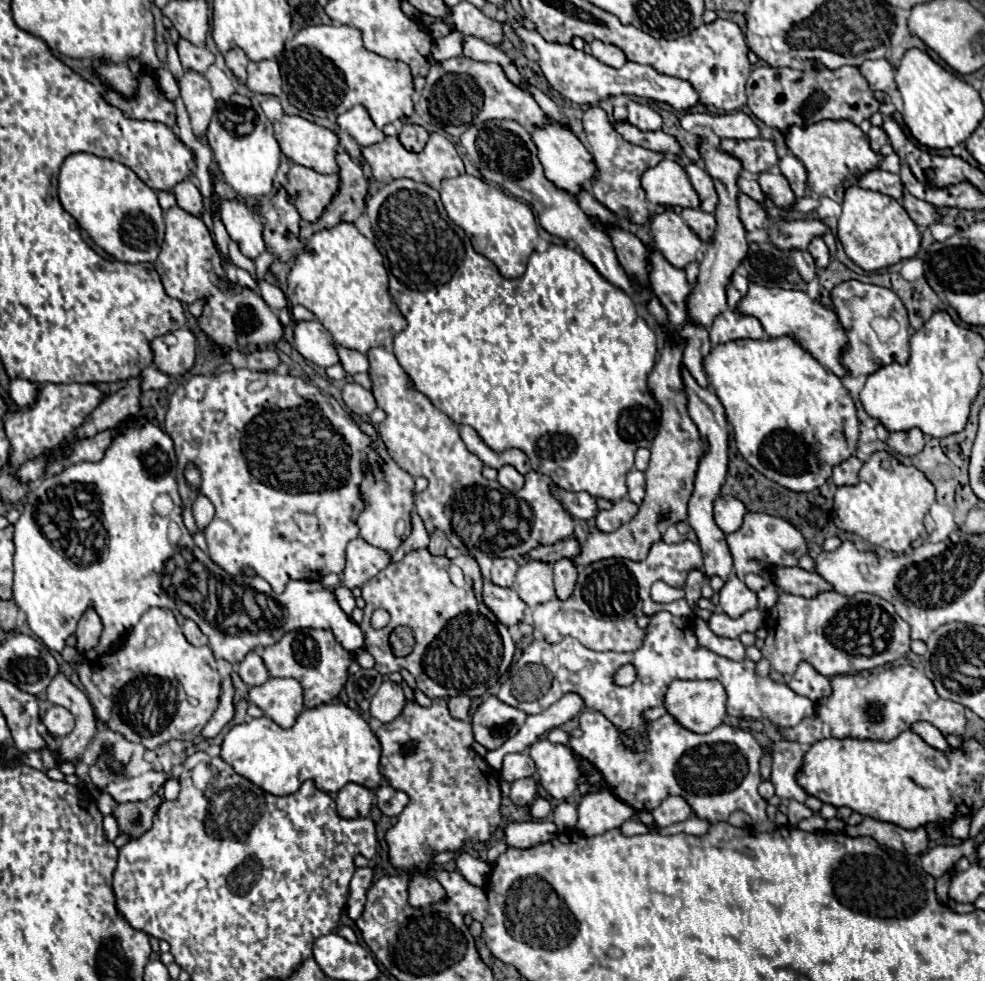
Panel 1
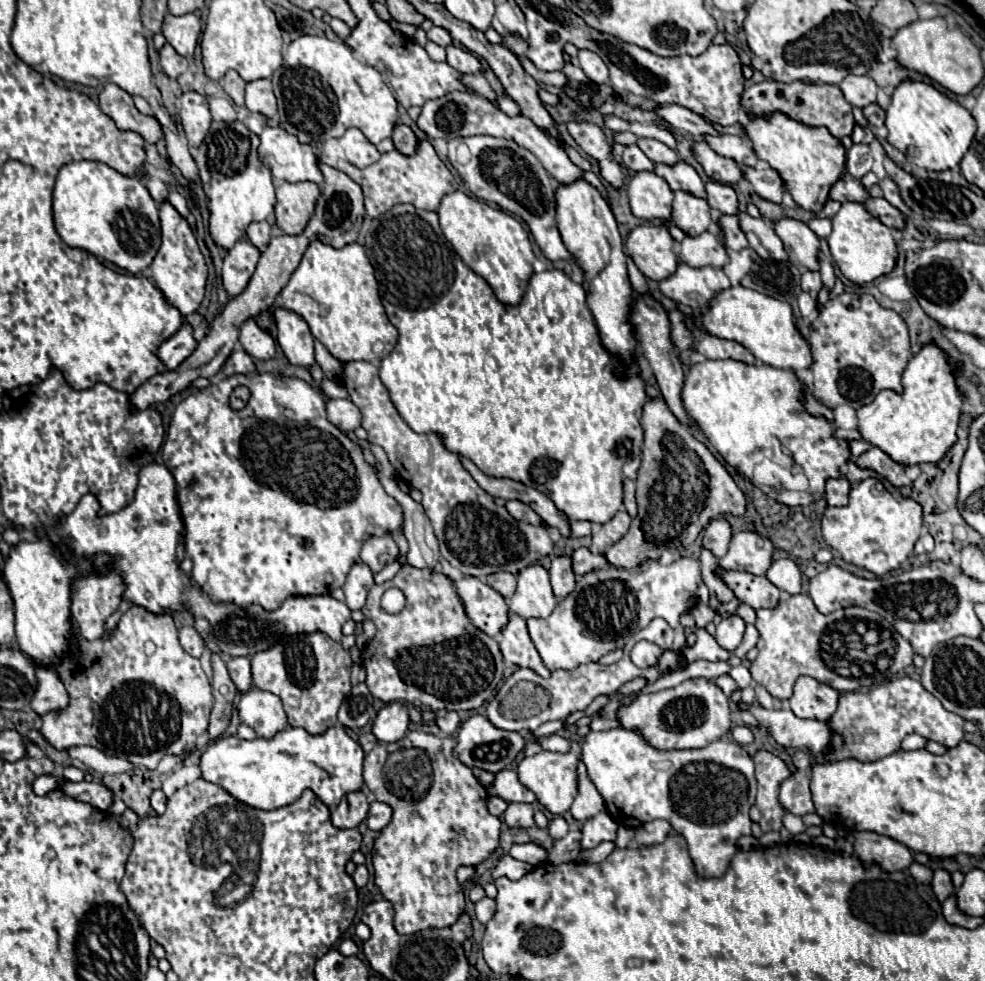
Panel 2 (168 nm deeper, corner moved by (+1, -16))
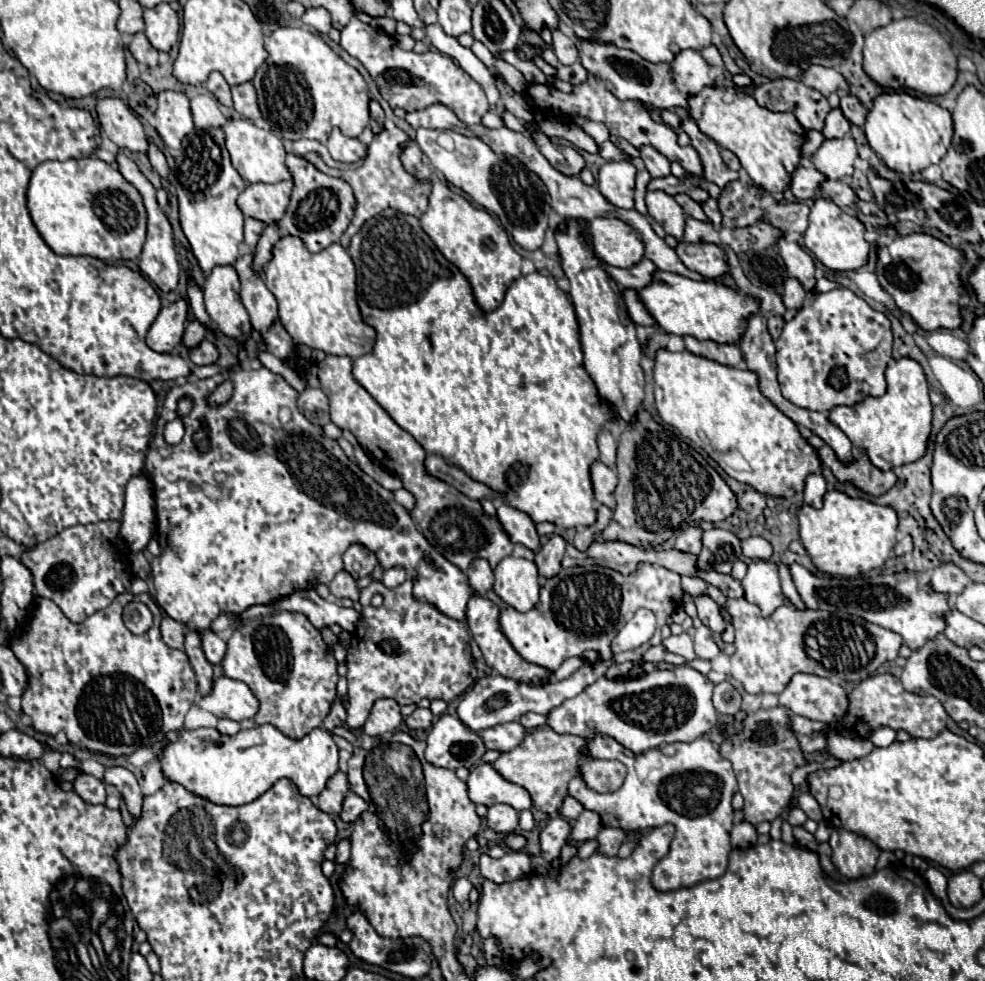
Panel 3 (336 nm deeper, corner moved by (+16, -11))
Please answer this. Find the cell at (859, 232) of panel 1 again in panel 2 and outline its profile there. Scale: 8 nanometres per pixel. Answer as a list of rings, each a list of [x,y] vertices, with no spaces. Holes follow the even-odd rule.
[[[845,202],[831,222],[833,222],[833,232],[827,238],[827,244],[833,260],[837,262],[845,278],[861,286],[893,270],[897,260],[897,244],[893,240],[893,234],[885,224],[875,220],[861,204]]]

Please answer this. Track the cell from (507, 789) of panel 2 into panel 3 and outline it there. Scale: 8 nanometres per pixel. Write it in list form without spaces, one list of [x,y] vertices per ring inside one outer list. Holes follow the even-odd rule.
[[[490,763],[476,765],[470,771],[466,783],[468,783],[468,795],[474,803],[482,803],[486,807],[506,803],[512,805],[516,811],[532,807],[530,793],[524,787],[506,781]]]

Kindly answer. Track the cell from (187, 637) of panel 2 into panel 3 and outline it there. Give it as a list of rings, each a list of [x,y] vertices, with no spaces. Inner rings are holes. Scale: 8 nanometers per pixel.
[[[164,617],[162,619],[162,625],[160,625],[160,631],[162,631],[162,639],[168,647],[174,647],[174,649],[184,649],[184,637],[186,637],[186,627],[178,621],[174,621],[172,617]]]

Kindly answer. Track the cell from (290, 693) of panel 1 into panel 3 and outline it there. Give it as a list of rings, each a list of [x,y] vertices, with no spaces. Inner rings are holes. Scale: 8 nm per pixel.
[[[220,677],[214,679],[212,691],[198,701],[198,705],[216,717],[226,717],[232,721],[244,721],[244,719],[254,719],[260,703],[252,695],[250,687],[246,683]]]

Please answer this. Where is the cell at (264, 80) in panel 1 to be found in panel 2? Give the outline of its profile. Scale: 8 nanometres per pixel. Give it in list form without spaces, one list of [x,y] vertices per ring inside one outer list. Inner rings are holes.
[[[269,80],[249,82],[245,88],[245,106],[251,112],[263,114],[265,118],[277,116],[277,102],[275,102],[275,94],[271,90],[271,82]]]

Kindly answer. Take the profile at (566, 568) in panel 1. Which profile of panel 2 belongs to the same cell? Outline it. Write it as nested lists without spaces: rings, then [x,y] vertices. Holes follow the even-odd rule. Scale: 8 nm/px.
[[[561,554],[561,556],[553,558],[553,560],[551,560],[549,574],[551,574],[553,592],[555,592],[559,598],[567,596],[567,592],[571,592],[571,588],[575,588],[575,576],[573,576],[573,568],[571,568],[569,556]]]

